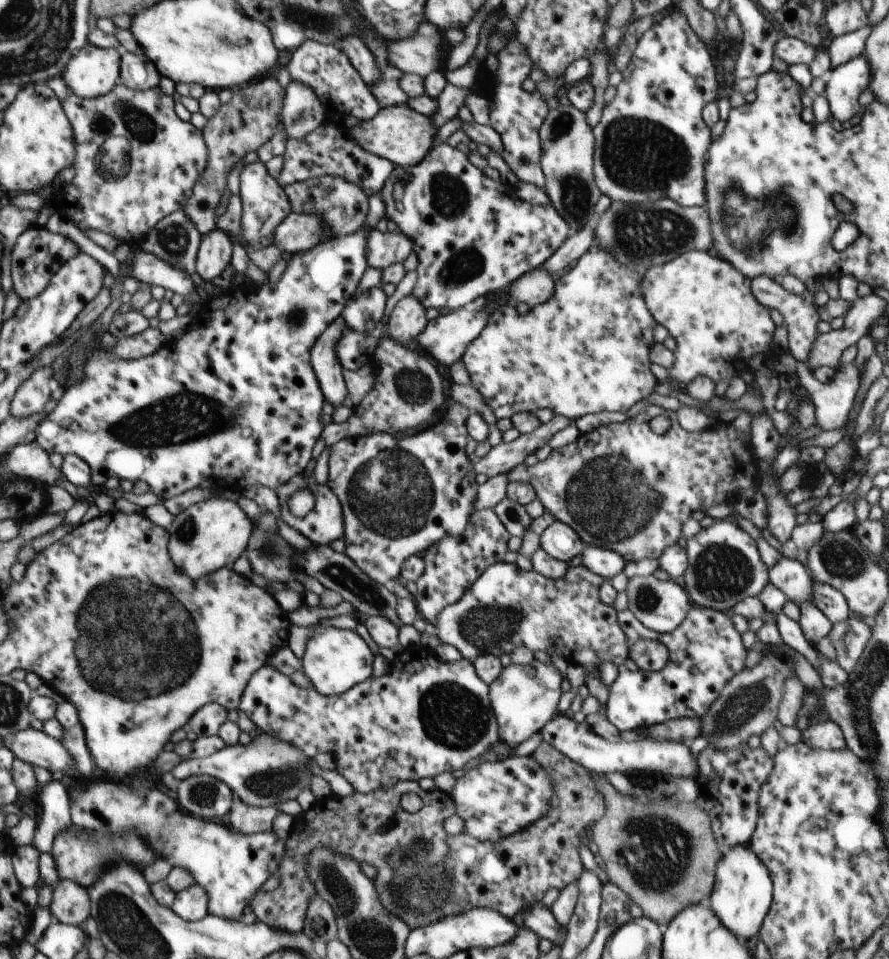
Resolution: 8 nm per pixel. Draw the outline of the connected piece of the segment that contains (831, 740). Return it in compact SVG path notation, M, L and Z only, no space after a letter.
M830 719L814 723L801 733L801 741L805 742L808 748L844 750L847 747L842 729Z

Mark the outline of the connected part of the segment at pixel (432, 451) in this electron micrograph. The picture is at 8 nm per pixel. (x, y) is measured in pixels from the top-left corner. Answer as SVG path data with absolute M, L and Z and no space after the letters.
M450 400L443 418L425 430L398 436L372 433L345 438L330 446L327 485L342 505L345 554L373 581L384 585L388 580L400 580L401 566L409 556L422 554L444 537L461 537L467 529L472 513L477 511L475 500L480 486L466 453L469 432L465 424L470 414L466 406Z

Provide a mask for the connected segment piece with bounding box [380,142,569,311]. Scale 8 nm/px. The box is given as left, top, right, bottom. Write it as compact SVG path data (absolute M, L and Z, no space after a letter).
M446 142L432 147L428 151L428 154L414 166L395 167L394 173L388 177L380 194L386 204L384 216L386 220L395 222L398 230L412 241L413 251L417 254L419 260L417 264L418 280L414 286L412 295L420 300L426 308L450 308L450 310L455 311L464 306L468 306L468 304L477 298L488 297L490 294L501 292L506 287L510 287L511 284L522 277L523 274L538 270L569 237L568 223L556 212L556 209L552 205L533 205L524 199L514 200L514 198L510 198L510 196L506 196L506 194L500 194L500 190L496 188L496 181L487 177L484 171L470 163L468 154L460 152L457 148L452 148L452 146Z

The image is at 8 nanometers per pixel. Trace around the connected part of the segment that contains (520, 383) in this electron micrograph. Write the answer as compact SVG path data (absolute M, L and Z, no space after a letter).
M594 240L592 246L575 262L571 269L555 278L554 290L546 302L536 305L524 316L516 311L516 306L512 305L503 305L496 312L492 313L484 330L478 335L478 338L475 338L468 345L461 359L469 372L471 385L484 397L486 404L492 409L495 417L498 420L500 418L511 418L514 414L531 413L536 410L542 410L542 408L552 410L554 415L564 415L574 420L585 414L604 412L604 410L606 412L626 413L636 402L654 392L657 378L651 371L652 362L650 361L649 351L656 344L653 332L657 322L652 314L648 312L648 308L644 304L645 300L642 300L642 294L640 294L641 278L646 271L646 267L642 263L635 263L634 261L626 263L626 265L619 263L616 257L613 257L613 254L610 254L606 249L601 249L598 242Z

